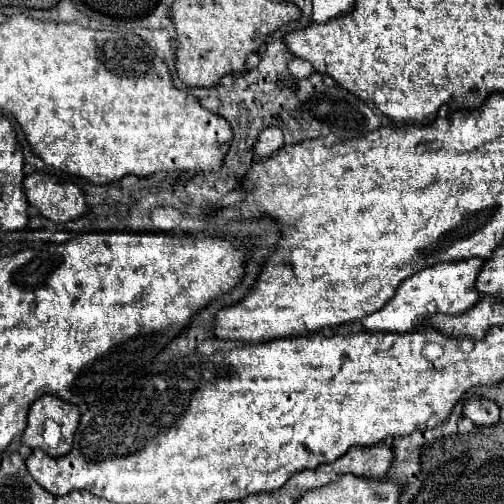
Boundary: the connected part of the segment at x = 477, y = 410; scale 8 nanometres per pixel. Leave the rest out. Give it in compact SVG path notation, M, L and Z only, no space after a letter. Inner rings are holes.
M480 397L468 399L464 403L462 415L466 419L470 419L478 427L494 427L500 421L500 409L498 409L498 405L494 401L480 399Z

